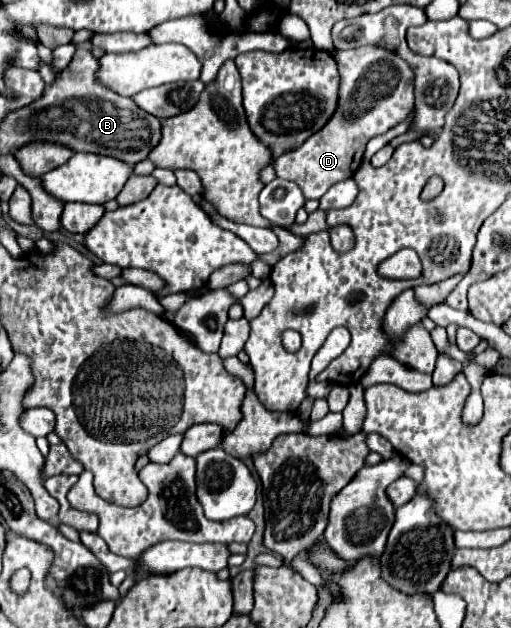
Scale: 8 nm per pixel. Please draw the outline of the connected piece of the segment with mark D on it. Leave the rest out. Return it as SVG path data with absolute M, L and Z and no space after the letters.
M379 46L335 50L331 56L341 76L337 110L303 146L279 156L275 162L277 176L295 182L307 200L319 200L333 184L351 178L363 162L367 142L401 124L413 112L413 72L399 56Z

